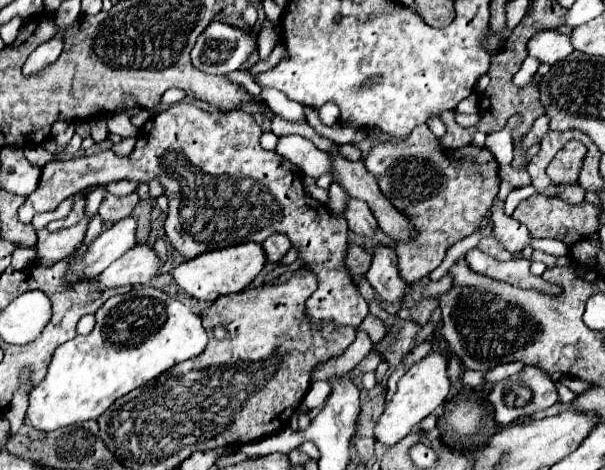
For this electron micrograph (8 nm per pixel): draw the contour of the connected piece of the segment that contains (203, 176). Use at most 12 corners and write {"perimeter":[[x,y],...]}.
{"perimeter":[[174,103],[112,149],[44,165],[18,215],[160,179],[186,259],[288,235],[312,323],[360,327],[346,219],[260,147],[252,115]]}

